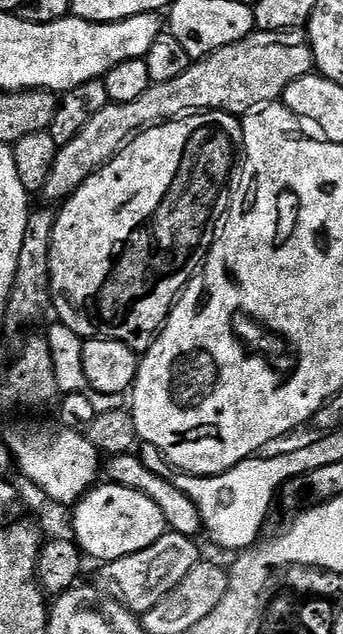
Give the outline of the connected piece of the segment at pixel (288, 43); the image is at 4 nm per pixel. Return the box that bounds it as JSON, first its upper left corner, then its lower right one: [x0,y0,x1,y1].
[42,29,313,202]

